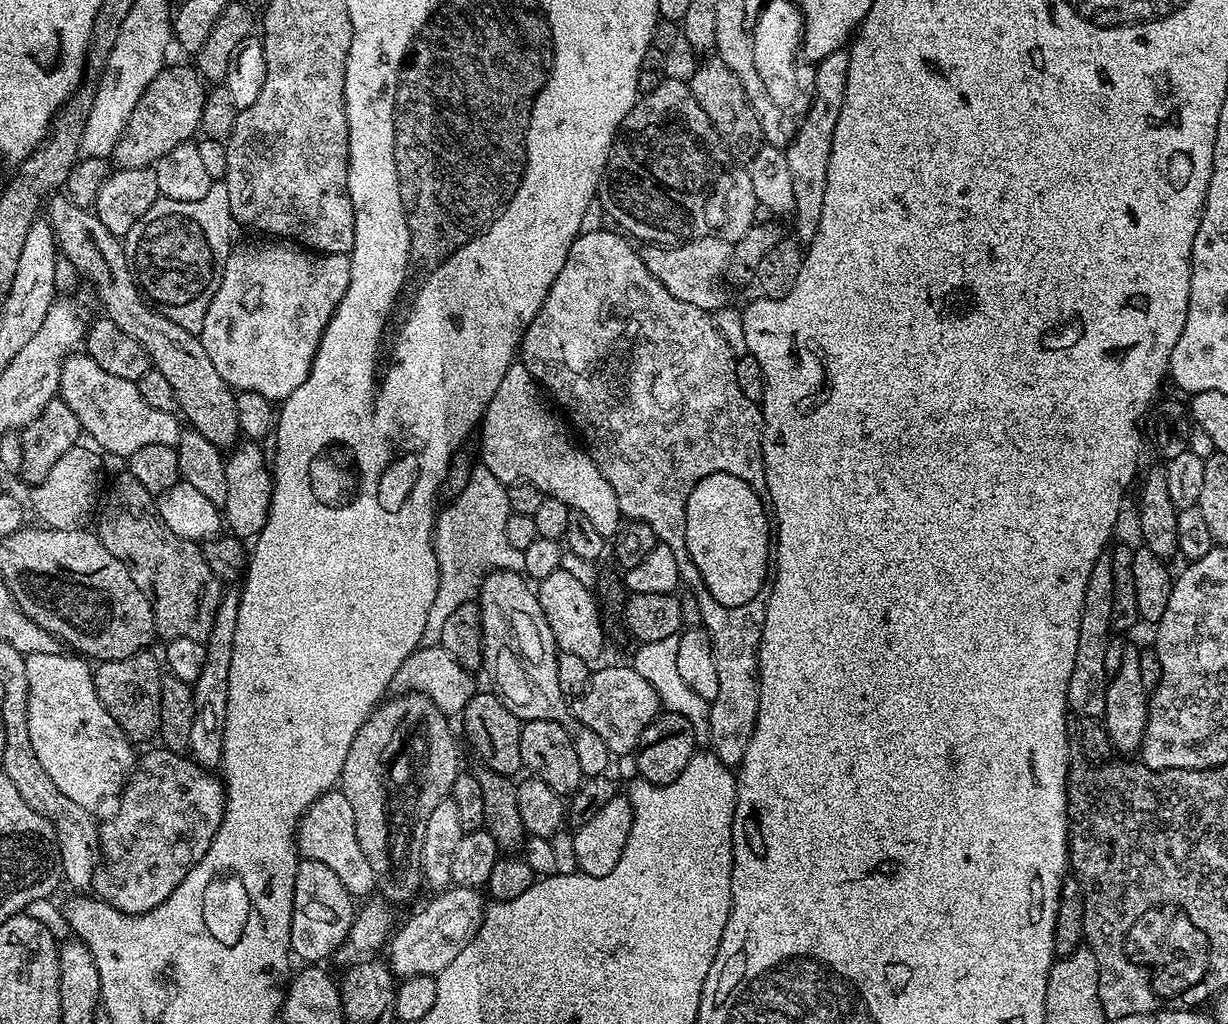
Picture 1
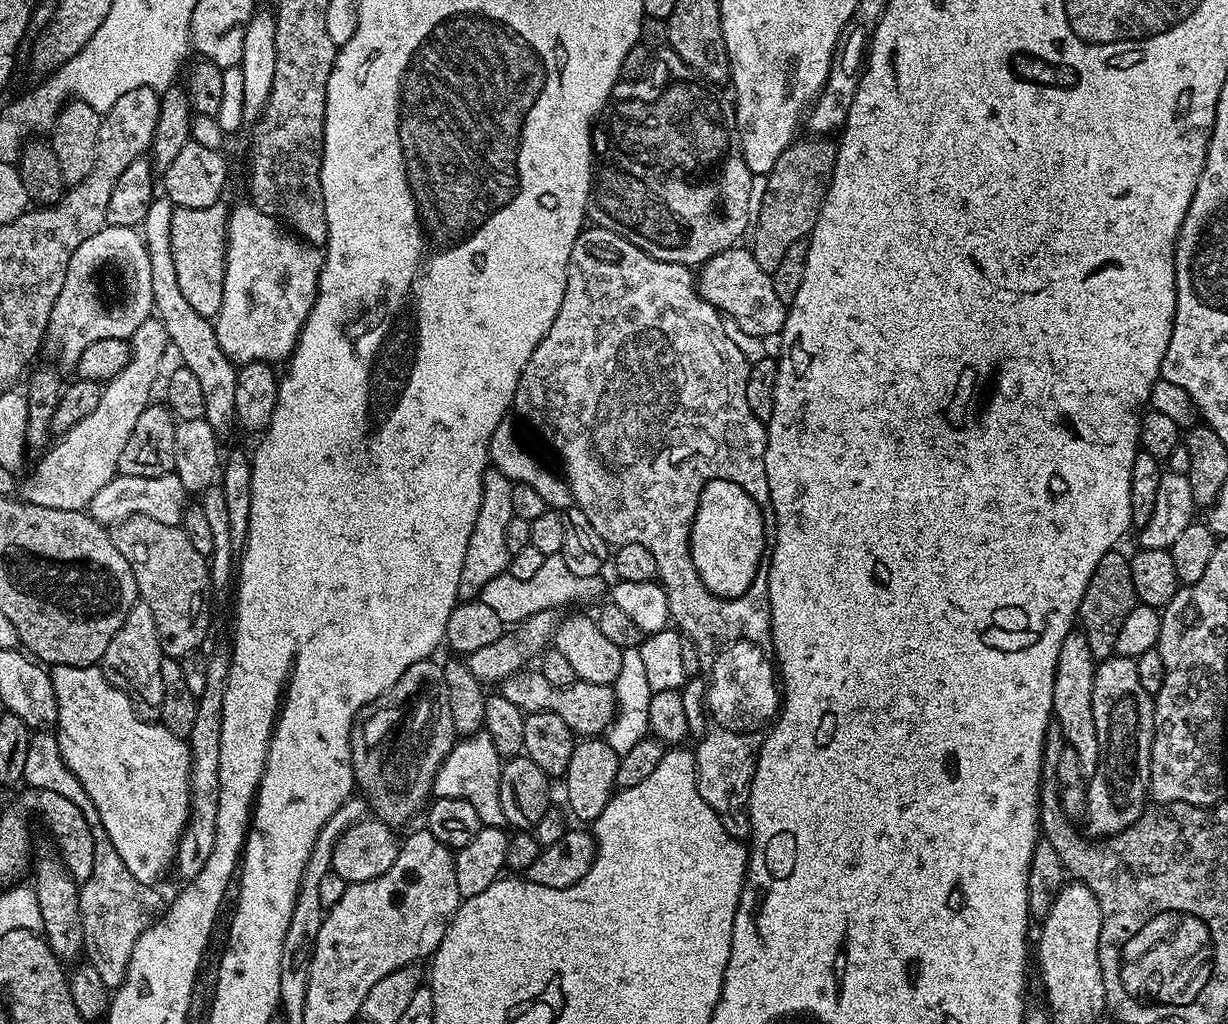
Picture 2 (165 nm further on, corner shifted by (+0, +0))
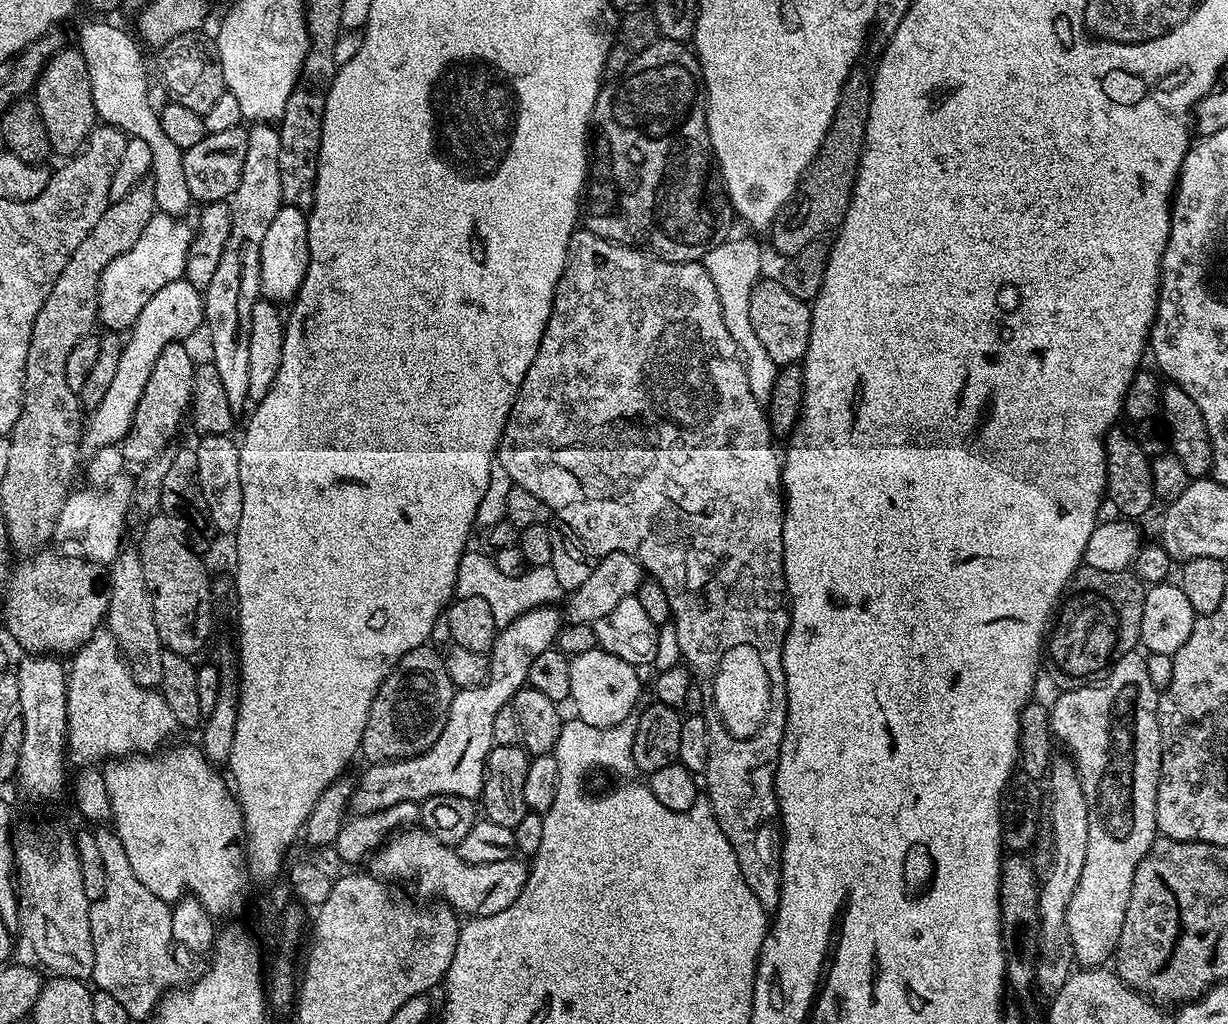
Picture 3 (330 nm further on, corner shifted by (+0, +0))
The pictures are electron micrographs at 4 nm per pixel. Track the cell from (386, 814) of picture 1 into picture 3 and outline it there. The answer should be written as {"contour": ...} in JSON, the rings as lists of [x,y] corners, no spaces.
{"contour":[[[421,646],[410,650],[410,654],[402,657],[399,666],[389,672],[388,677],[381,682],[380,689],[376,692],[374,702],[370,706],[366,730],[362,734],[360,752],[368,755],[367,759],[372,762],[405,760],[408,756],[416,756],[430,746],[434,746],[434,742],[438,742],[438,734],[442,734],[446,726],[453,695],[454,685],[450,674],[446,674],[443,655],[432,646]]]}

